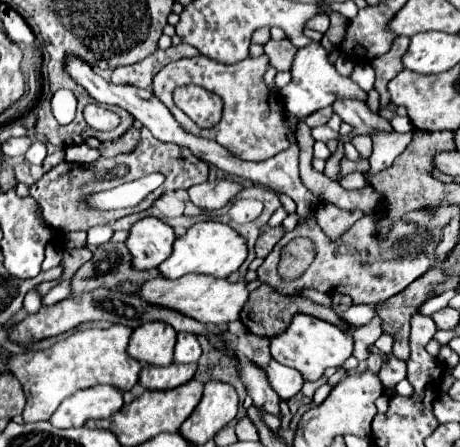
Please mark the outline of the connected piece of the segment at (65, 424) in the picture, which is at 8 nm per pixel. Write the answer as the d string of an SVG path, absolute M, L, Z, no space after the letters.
M93 386L91 390L81 390L71 398L63 400L61 406L51 416L51 424L57 428L81 428L87 420L111 418L123 406L119 390L109 390L109 386Z

